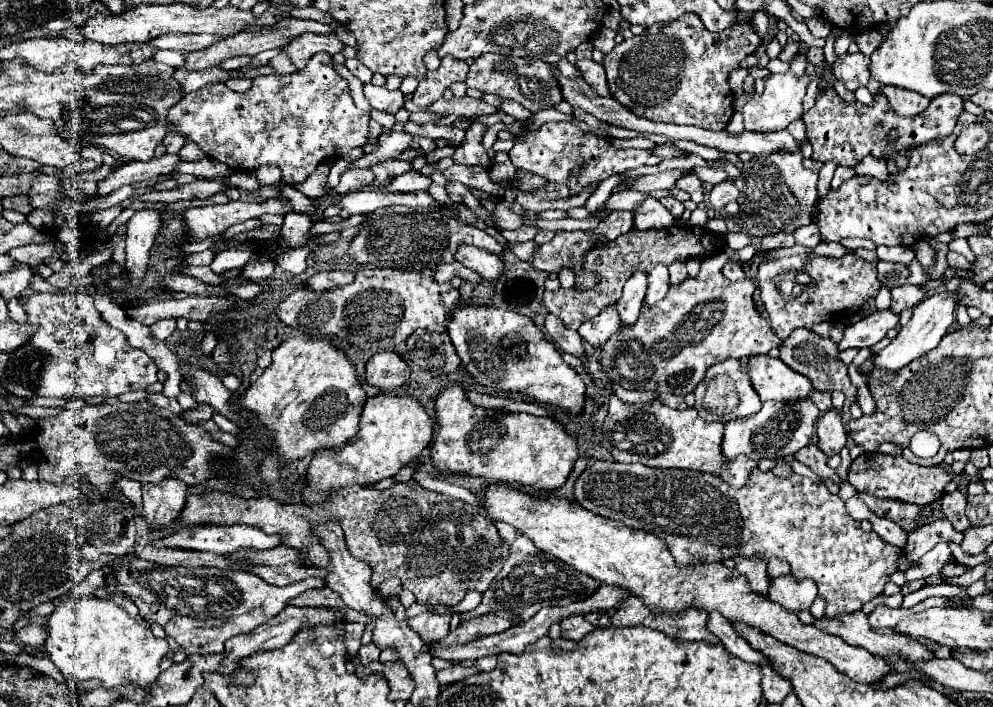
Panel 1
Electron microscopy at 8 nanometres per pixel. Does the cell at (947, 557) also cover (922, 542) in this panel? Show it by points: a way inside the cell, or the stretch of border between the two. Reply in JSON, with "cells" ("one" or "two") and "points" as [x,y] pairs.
{"cells":"two","points":[[904,572],[918,564],[923,555],[931,551],[939,543],[948,543]]}

